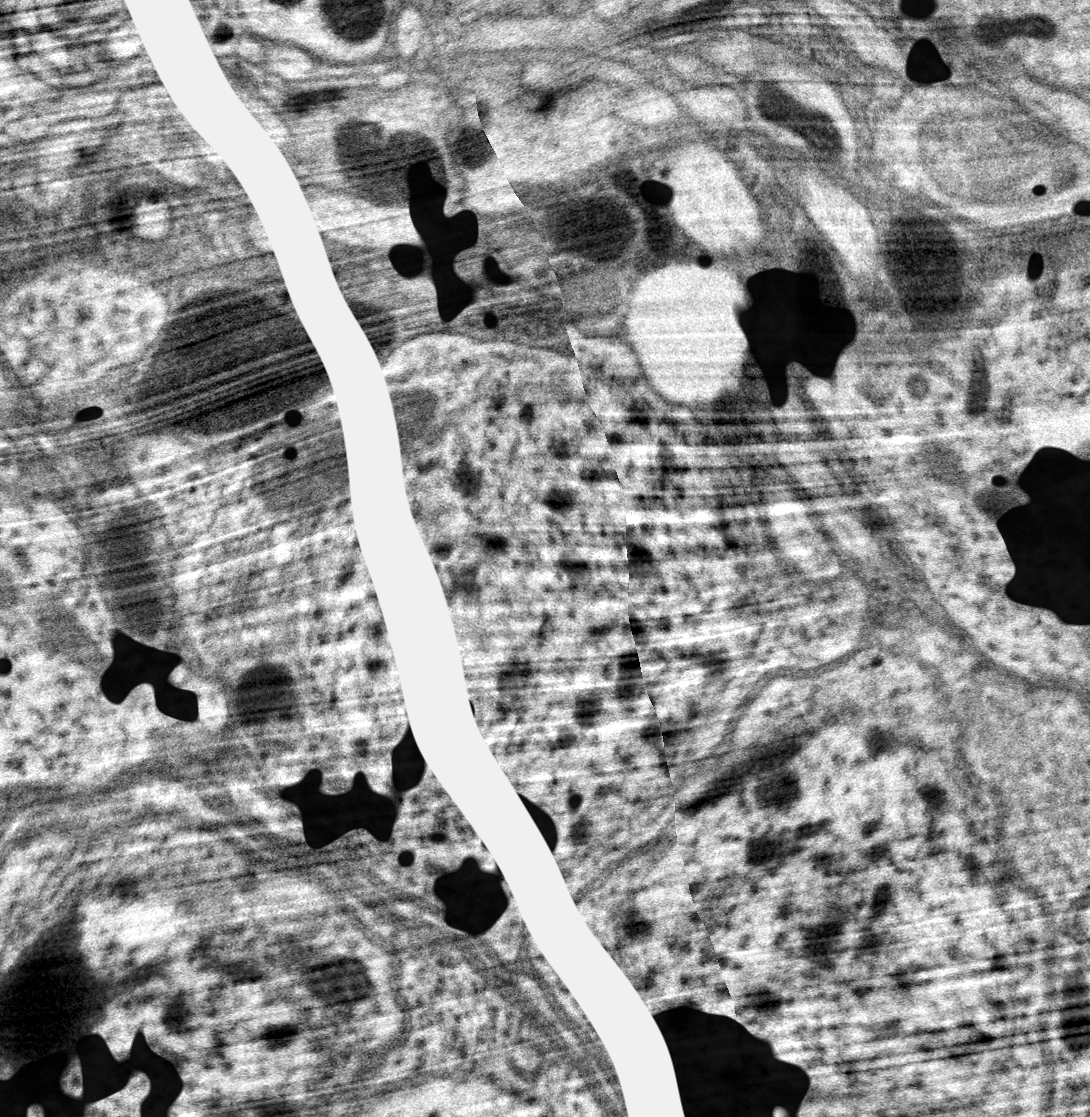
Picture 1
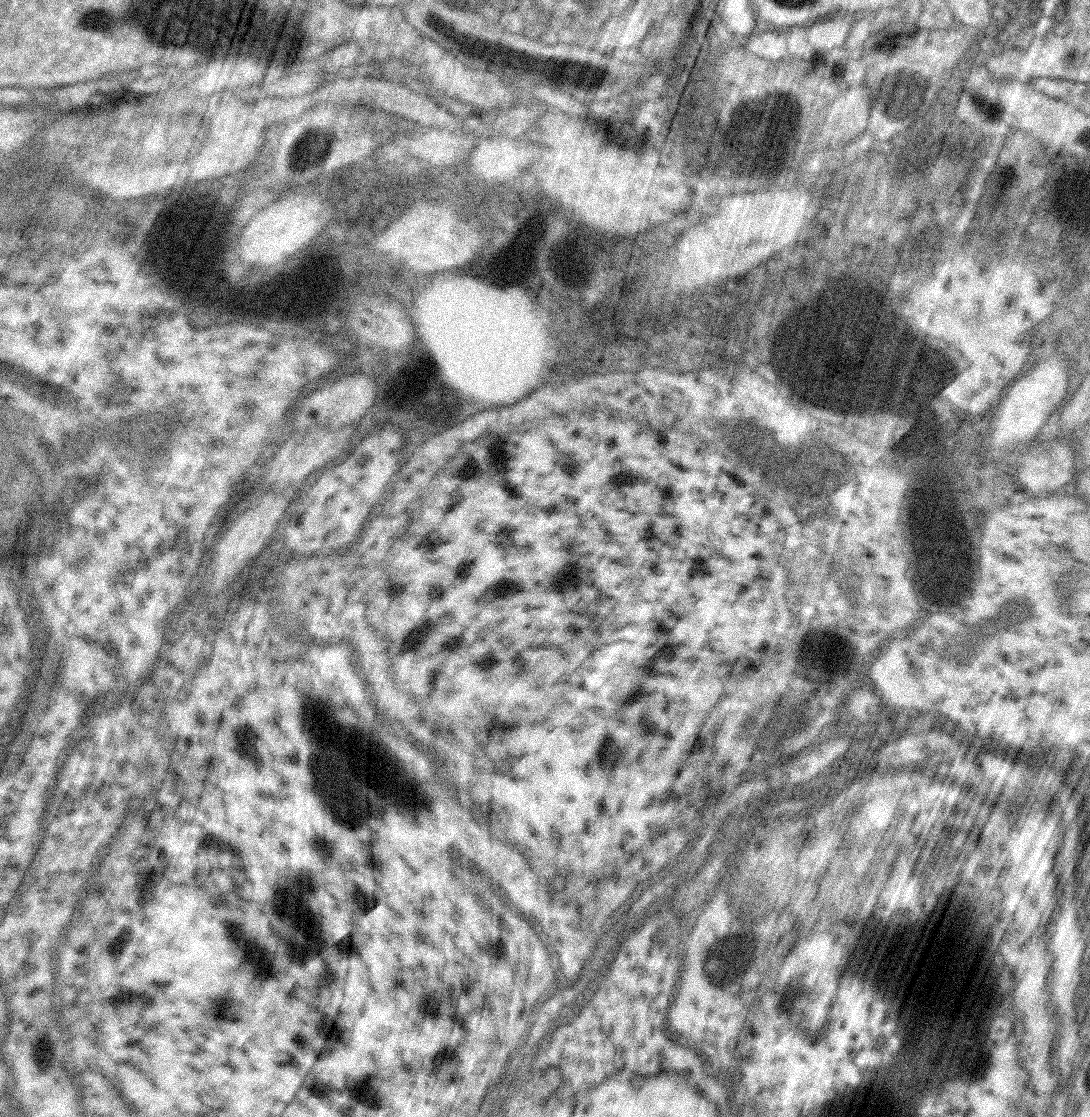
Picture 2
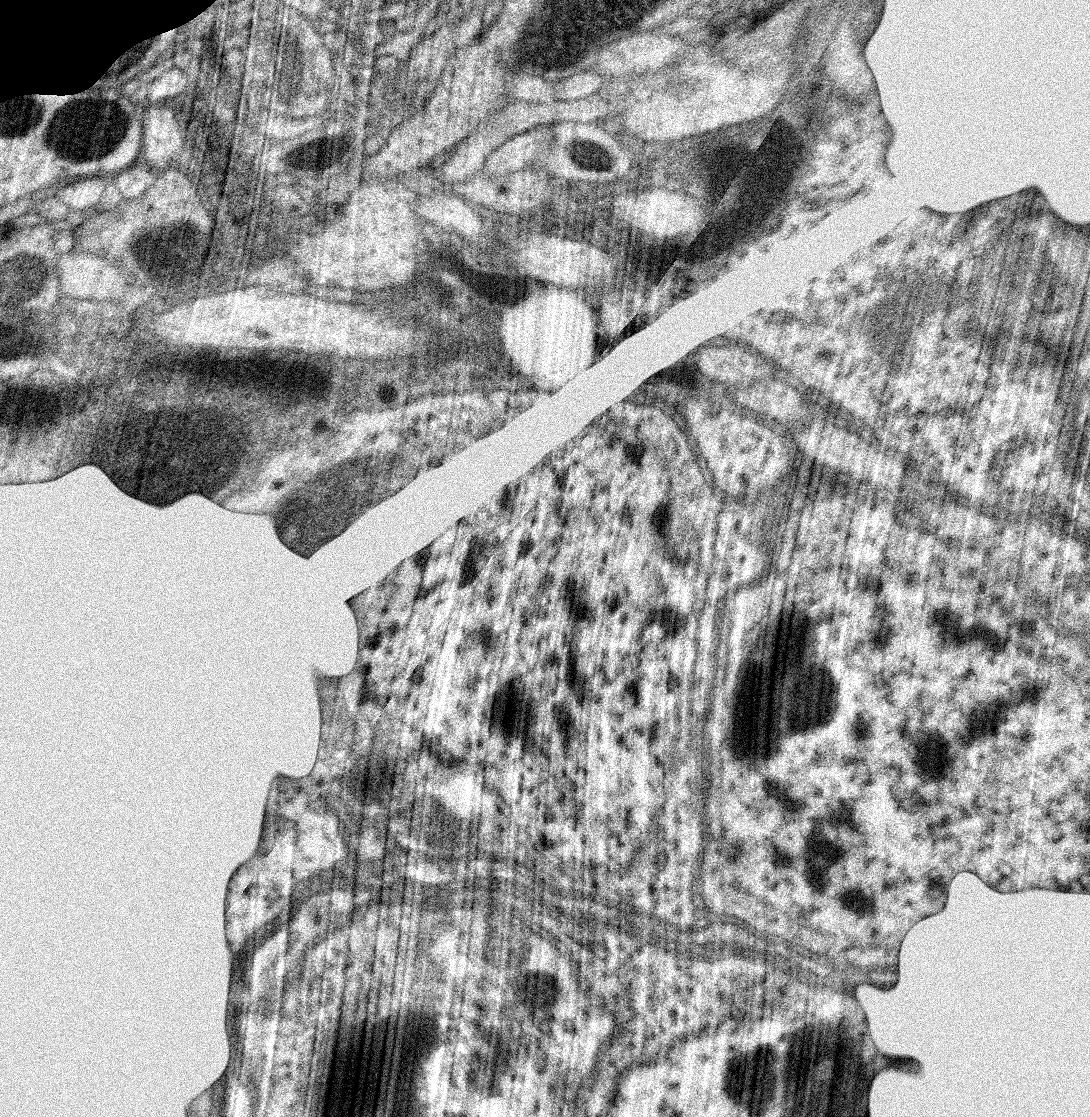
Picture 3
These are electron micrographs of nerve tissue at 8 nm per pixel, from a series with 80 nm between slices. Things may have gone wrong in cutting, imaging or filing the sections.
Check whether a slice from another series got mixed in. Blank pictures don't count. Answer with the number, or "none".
none

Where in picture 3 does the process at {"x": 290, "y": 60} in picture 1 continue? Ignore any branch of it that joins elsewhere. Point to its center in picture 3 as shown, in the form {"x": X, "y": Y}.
{"x": 80, "y": 195}

